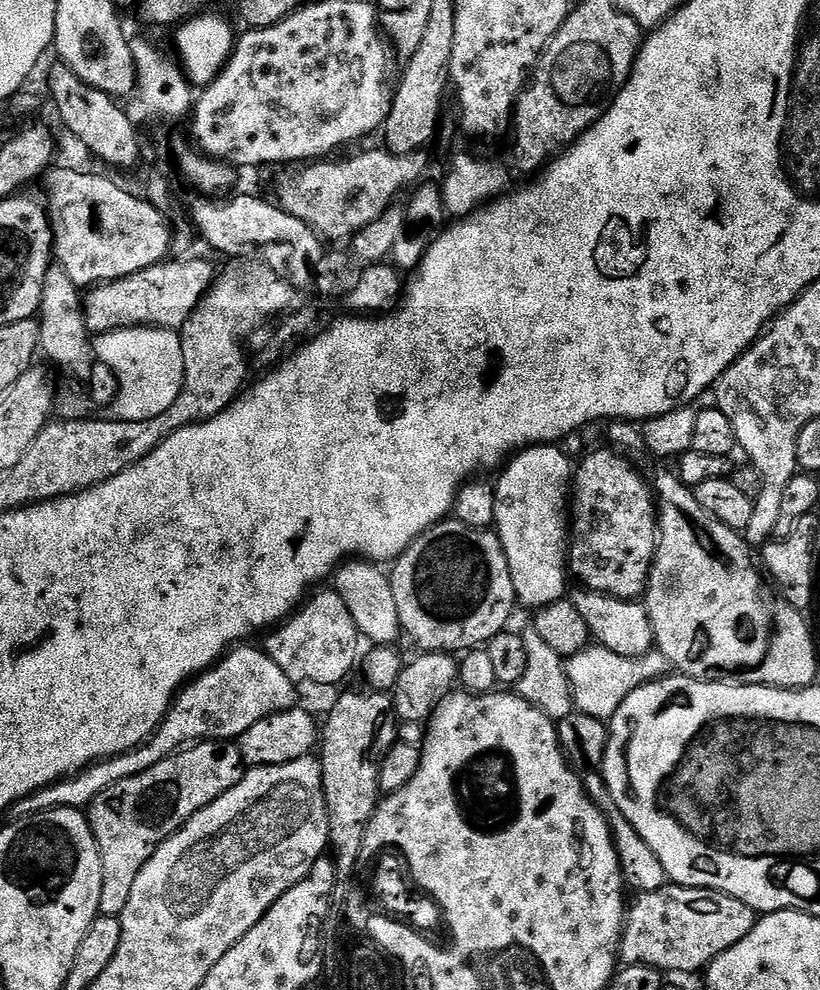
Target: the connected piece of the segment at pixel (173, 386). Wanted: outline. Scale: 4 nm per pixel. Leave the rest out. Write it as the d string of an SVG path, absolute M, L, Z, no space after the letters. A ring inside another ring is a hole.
M123 328L117 332L105 332L97 335L94 340L95 354L97 361L105 363L106 366L110 366L117 378L120 392L117 394L117 398L114 403L115 415L122 420L149 420L155 416L161 416L166 410L170 410L170 406L174 406L174 402L180 396L182 389L186 387L184 383L184 355L182 354L182 342L180 341L179 331L170 328Z

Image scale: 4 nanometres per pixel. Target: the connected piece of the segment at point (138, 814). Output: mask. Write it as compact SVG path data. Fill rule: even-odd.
M200 742L174 756L168 756L150 770L137 776L126 778L110 786L87 809L88 823L100 847L102 858L102 898L100 915L120 917L126 902L130 902L130 890L134 890L134 880L158 849L169 838L180 831L188 821L193 820L202 809L210 806L222 794L226 794L240 782L246 765L240 756L240 749L232 742Z

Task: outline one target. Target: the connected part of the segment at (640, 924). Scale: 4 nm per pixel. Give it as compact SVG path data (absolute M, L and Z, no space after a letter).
M668 883L662 890L654 890L653 892L642 892L635 897L637 900L631 901L630 907L626 912L626 919L624 921L624 936L620 939L620 960L625 965L629 964L641 964L642 966L650 966L656 968L659 972L665 974L671 974L671 972L696 972L707 969L708 965L713 960L718 959L723 952L726 952L733 948L738 942L742 942L742 938L746 938L746 934L750 934L750 930L754 930L756 921L758 919L758 913L746 906L746 902L742 902L738 898L733 896L727 896L725 892L715 892L714 890L706 890L705 888L687 888L681 884Z

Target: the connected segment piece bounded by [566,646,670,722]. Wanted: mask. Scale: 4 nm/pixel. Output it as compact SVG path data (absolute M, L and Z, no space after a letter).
M589 646L577 656L569 656L566 660L569 684L572 687L575 711L590 718L611 721L612 715L620 709L623 702L642 684L651 684L669 675L670 665L666 657L649 654L643 660L622 658L622 654L614 654L614 650L606 650L599 646Z

